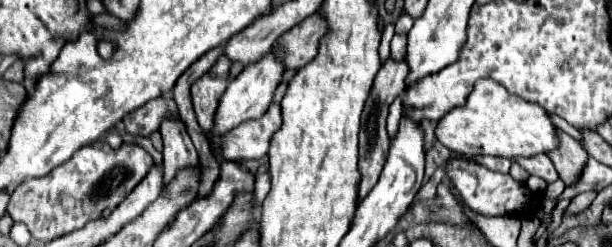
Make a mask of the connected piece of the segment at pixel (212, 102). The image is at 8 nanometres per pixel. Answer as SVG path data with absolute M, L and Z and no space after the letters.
M222 55L216 61L216 65L204 77L194 81L194 85L190 87L190 99L194 105L196 121L198 125L202 125L204 131L210 131L210 125L214 125L214 113L218 109L218 101L228 87L230 67L232 67L230 59Z

